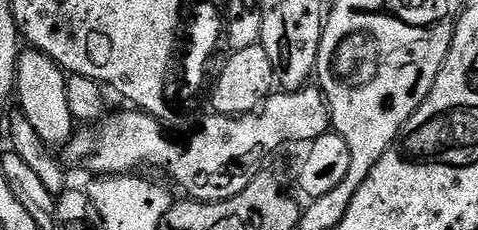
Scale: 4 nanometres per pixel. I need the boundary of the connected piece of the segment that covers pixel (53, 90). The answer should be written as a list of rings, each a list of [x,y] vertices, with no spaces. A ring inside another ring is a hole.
[[[26,48],[18,55],[18,84],[16,102],[19,102],[20,113],[28,116],[36,136],[44,140],[51,148],[61,147],[69,142],[76,129],[76,119],[68,104],[68,78],[61,66],[58,66],[46,54],[33,48]]]

